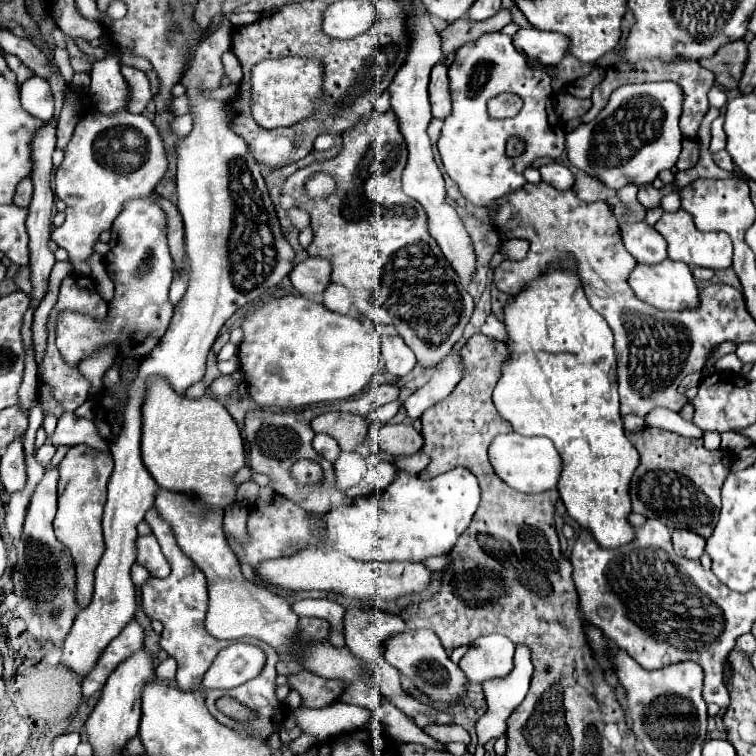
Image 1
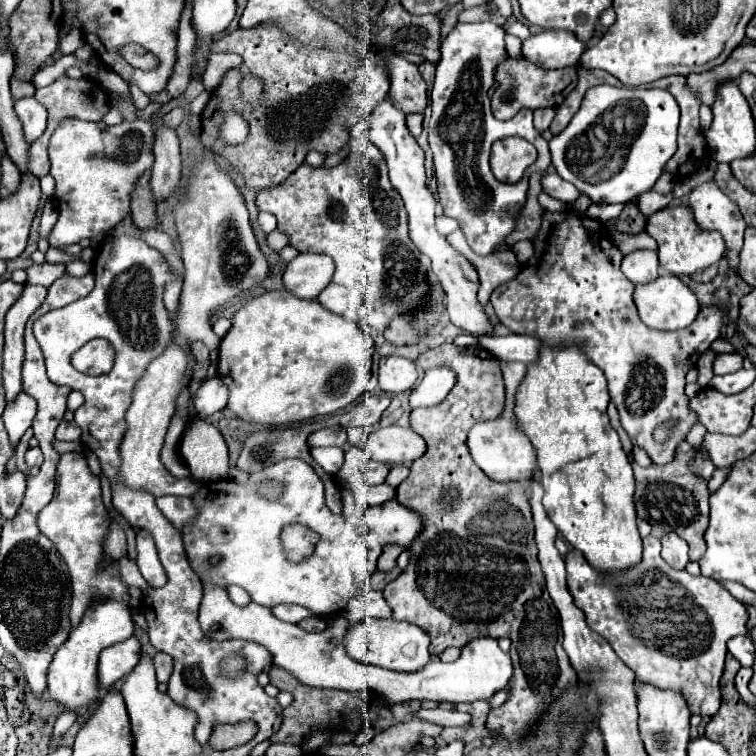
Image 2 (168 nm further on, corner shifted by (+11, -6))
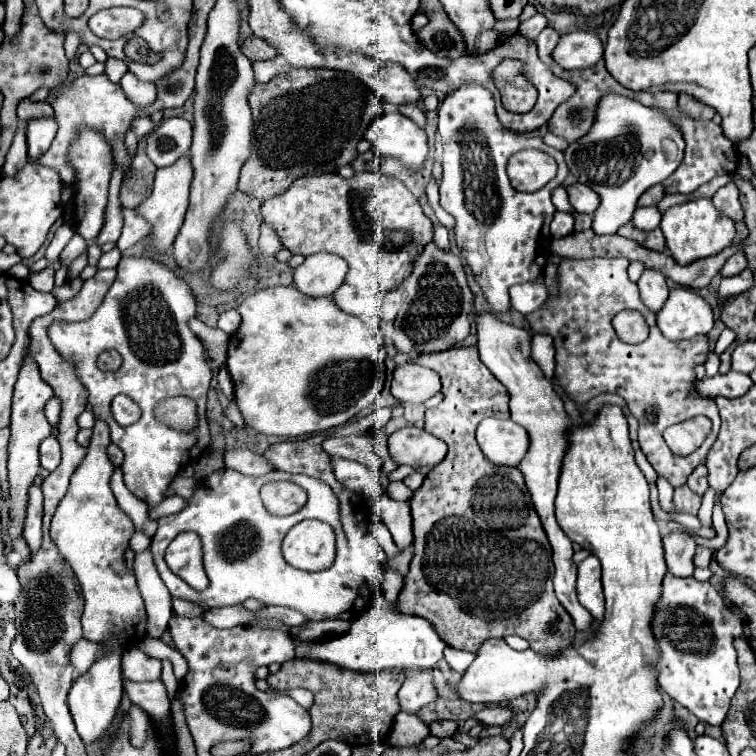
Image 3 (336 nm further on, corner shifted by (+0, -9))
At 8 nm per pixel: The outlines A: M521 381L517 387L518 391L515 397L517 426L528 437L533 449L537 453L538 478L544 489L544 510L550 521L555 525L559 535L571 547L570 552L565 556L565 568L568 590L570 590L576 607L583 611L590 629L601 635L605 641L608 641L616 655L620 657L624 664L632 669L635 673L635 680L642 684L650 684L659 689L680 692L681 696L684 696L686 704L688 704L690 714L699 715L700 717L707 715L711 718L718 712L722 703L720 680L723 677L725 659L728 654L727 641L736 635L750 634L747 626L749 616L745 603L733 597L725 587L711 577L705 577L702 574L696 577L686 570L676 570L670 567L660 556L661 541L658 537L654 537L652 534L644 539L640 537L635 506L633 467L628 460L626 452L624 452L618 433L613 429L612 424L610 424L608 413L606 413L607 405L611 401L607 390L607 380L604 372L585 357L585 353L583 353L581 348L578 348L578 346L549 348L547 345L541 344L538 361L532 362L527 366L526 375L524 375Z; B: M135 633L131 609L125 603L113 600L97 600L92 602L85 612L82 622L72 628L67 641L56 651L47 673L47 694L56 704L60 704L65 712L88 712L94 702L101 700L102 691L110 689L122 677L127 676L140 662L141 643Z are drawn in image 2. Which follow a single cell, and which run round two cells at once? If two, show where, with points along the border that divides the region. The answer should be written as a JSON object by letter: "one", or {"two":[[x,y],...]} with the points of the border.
{"A":{"two":[[643,539],[642,555],[639,562],[616,574],[598,572],[576,548],[571,548]]},"B":{"two":[[133,636],[119,643],[107,646],[100,653],[98,657],[98,683],[102,690]]}}

